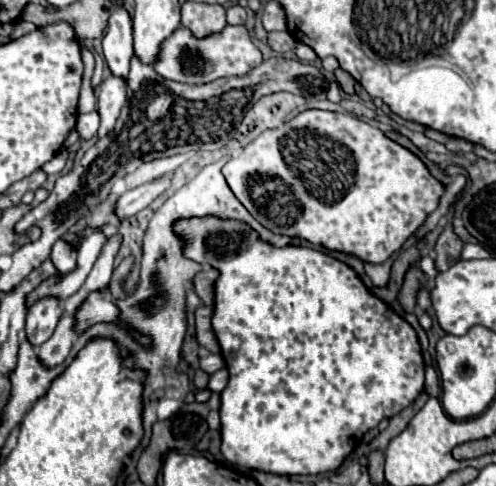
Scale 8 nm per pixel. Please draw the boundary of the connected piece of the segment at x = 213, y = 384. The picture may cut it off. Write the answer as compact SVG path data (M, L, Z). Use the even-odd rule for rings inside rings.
M220 369L216 371L214 375L210 375L210 383L208 383L208 389L212 393L222 393L222 389L226 387L228 383L228 369Z

